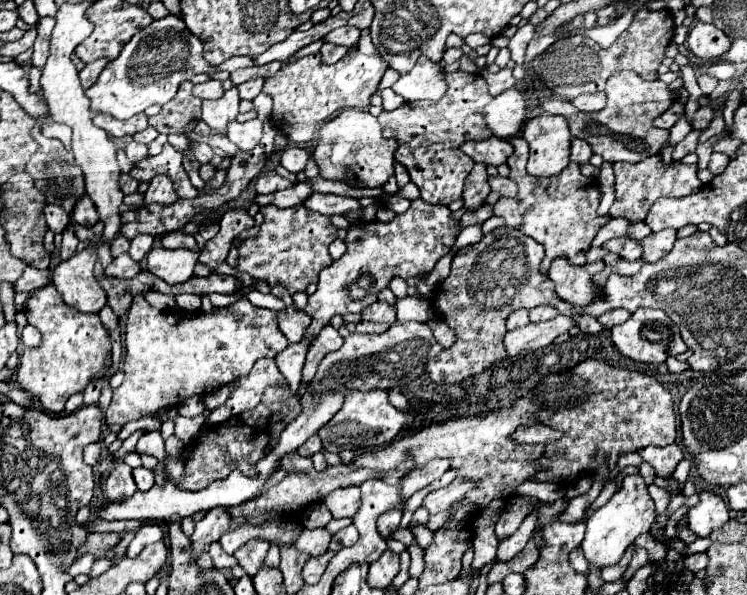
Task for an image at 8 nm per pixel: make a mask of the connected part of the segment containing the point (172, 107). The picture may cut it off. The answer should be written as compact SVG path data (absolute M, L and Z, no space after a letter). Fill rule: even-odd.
M183 81L177 95L169 103L165 103L155 117L149 117L149 125L165 135L191 133L199 121L199 115L201 115L201 111L199 111L201 99L193 97L191 89L193 89L193 83Z

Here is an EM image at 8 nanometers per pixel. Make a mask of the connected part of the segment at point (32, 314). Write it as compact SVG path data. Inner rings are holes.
M49 283L29 295L25 303L25 315L31 325L35 325L43 341L31 351L27 349L17 365L17 383L29 391L45 411L61 413L65 401L83 391L91 377L99 373L105 365L105 357L111 351L111 339L97 313L81 313L63 303L59 291Z

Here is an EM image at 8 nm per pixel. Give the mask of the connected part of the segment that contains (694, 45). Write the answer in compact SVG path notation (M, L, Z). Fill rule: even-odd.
M697 23L691 29L687 43L691 53L703 63L715 63L731 47L731 39L723 35L723 31L719 31L715 25L703 23Z

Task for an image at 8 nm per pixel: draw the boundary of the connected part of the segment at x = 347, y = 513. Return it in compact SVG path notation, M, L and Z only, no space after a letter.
M339 487L331 491L323 503L331 511L333 519L353 517L359 509L359 487Z

